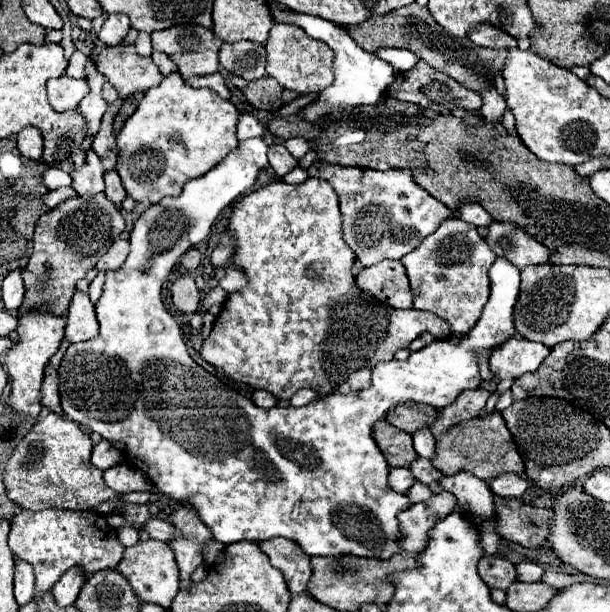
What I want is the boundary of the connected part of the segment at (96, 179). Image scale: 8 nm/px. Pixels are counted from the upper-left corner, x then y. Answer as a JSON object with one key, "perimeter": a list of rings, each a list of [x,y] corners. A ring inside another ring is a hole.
{"perimeter":[[[87,151],[87,161],[83,167],[75,169],[71,173],[73,179],[73,189],[81,195],[81,197],[93,197],[97,193],[105,191],[105,183],[103,183],[103,167],[99,163],[99,157],[95,155],[95,151]]]}

